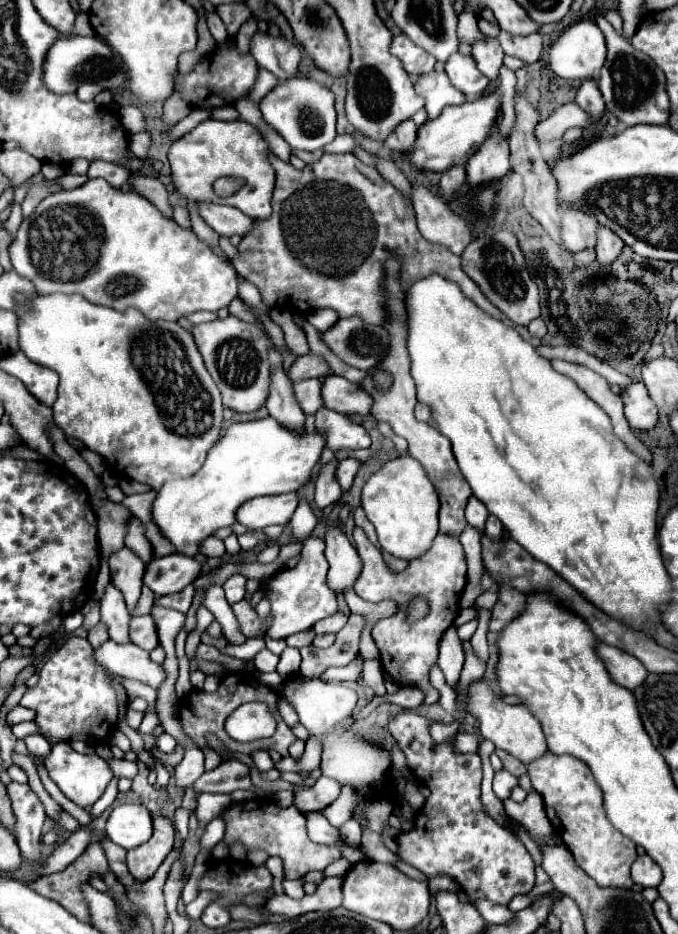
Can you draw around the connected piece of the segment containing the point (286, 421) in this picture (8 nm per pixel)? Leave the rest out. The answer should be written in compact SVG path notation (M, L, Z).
M277 354L269 356L271 360L271 392L267 400L269 414L285 428L303 434L305 432L305 414L295 400L291 382L281 366L281 358Z

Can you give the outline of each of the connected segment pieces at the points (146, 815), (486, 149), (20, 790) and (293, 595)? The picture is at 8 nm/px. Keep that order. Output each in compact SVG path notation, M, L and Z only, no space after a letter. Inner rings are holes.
M125 804L111 810L105 824L105 832L111 842L131 850L147 842L153 834L151 812L143 804Z
M499 112L497 122L493 124L487 140L467 160L465 168L467 168L467 180L469 180L471 188L499 180L511 170L509 146L507 146L507 140L503 138L503 134L499 130L501 118L503 118L503 114Z
M11 782L7 786L7 794L13 802L13 812L17 818L15 838L21 848L21 856L27 862L41 862L41 826L45 820L45 810L37 794L29 788L29 784Z
M307 538L303 542L301 558L297 566L287 568L283 572L277 572L273 578L269 578L265 586L265 596L271 602L271 614L273 614L273 624L267 632L269 638L287 638L295 632L309 630L315 626L315 622L333 616L339 606L333 590L327 590L327 560L325 560L325 542L321 538Z

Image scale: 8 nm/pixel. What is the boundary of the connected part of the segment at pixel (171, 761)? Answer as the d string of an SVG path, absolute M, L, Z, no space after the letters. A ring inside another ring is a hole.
M177 746L177 750L175 750L173 754L163 754L163 752L159 752L159 760L161 760L165 766L177 766L177 764L181 762L181 758L183 758L183 748L181 748L181 746Z

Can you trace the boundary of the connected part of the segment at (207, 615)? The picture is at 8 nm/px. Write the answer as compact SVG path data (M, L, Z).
M201 606L201 608L197 610L197 630L199 630L199 632L205 632L205 628L207 628L213 620L215 620L213 614L211 614L205 606Z

